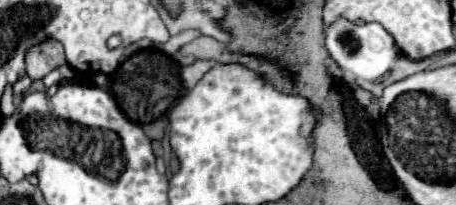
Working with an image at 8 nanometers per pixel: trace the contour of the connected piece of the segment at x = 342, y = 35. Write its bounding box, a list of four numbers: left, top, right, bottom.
[324,17,398,81]

